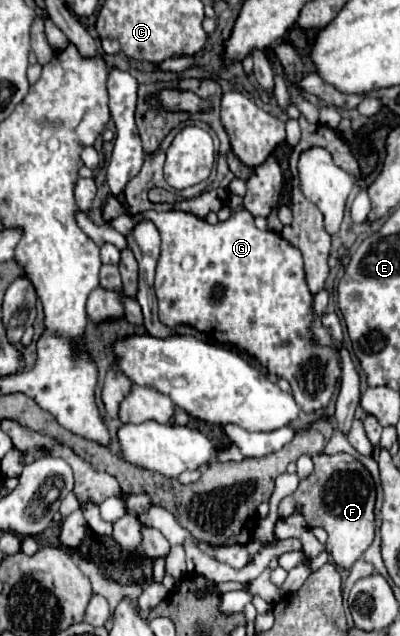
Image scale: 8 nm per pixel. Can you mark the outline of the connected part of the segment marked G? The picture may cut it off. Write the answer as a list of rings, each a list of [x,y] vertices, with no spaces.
[[[238,210],[232,214],[230,220],[218,222],[216,226],[208,224],[206,220],[188,214],[188,212],[144,212],[136,216],[118,216],[110,220],[110,226],[120,234],[128,234],[134,228],[138,218],[152,220],[162,236],[162,254],[156,266],[156,298],[158,298],[158,312],[160,322],[174,328],[178,324],[194,326],[196,330],[204,332],[212,340],[220,344],[230,344],[242,352],[254,356],[270,374],[284,378],[292,386],[292,396],[298,402],[300,410],[312,414],[316,410],[324,410],[332,396],[340,390],[340,358],[338,358],[338,344],[322,346],[314,342],[310,334],[312,326],[312,302],[314,296],[310,294],[304,268],[302,268],[302,254],[288,244],[280,234],[268,230],[262,232],[254,226],[254,216],[248,210]]]

